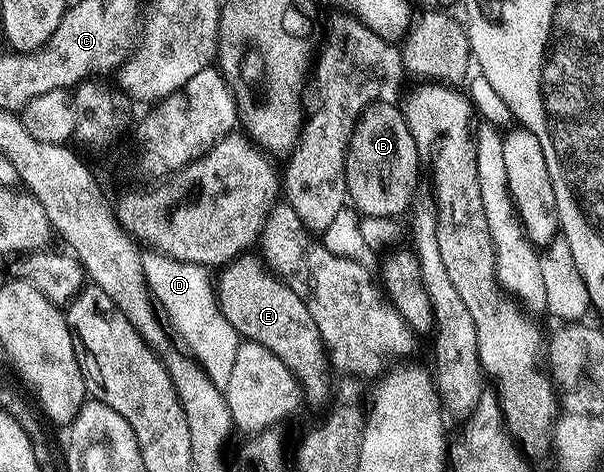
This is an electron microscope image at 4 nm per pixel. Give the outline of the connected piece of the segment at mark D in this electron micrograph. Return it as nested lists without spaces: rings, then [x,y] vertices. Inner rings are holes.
[[[145,251],[141,254],[143,275],[149,284],[154,302],[169,316],[168,324],[173,324],[172,332],[185,340],[184,348],[188,350],[201,370],[223,391],[227,387],[227,379],[231,379],[231,366],[235,363],[235,351],[242,338],[237,336],[235,327],[227,323],[223,311],[217,302],[217,291],[214,278],[209,278],[210,270],[204,265],[191,261],[177,261],[164,253]]]

